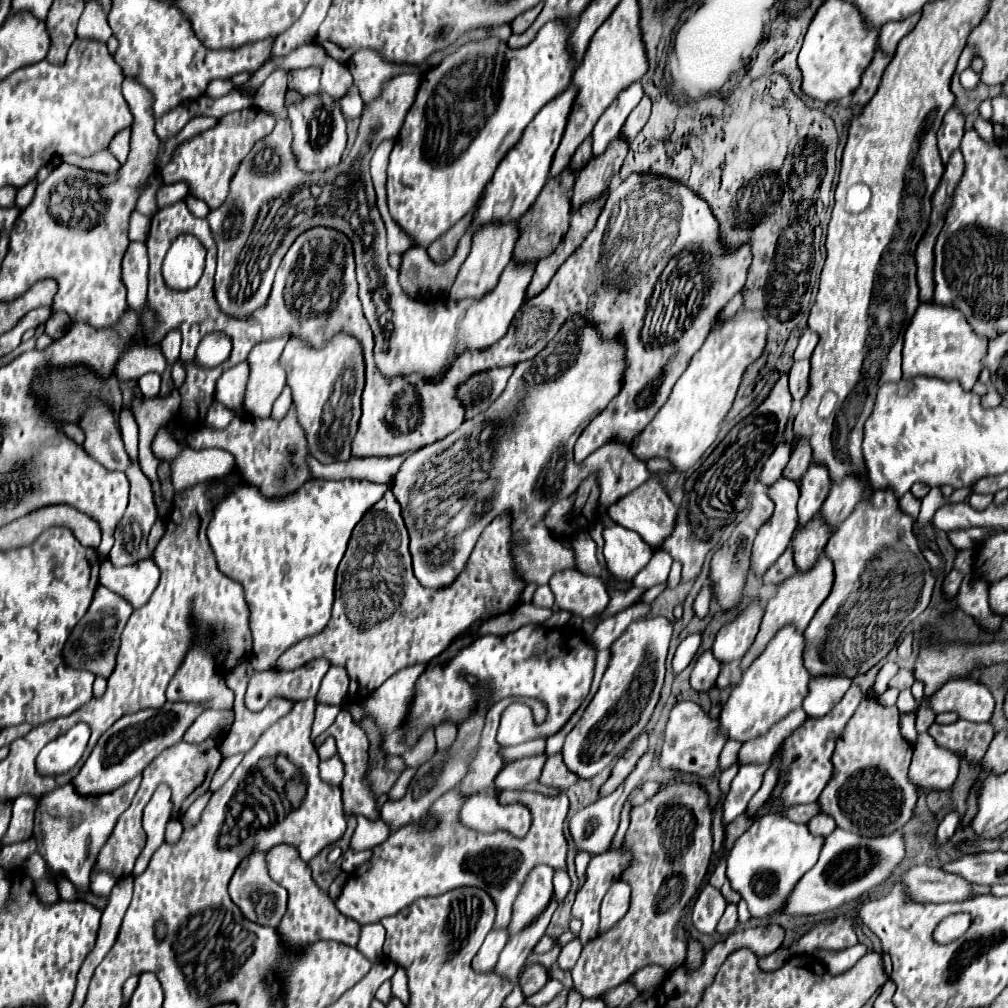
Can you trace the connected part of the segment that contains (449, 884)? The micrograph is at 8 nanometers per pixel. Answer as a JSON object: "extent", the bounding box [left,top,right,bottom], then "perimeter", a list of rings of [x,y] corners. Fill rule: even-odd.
{"extent":[336,790,568,928],"perimeter":[[[450,790],[438,798],[420,820],[392,832],[384,844],[372,850],[372,860],[358,866],[346,878],[336,898],[336,908],[358,924],[372,924],[400,912],[418,898],[440,896],[458,886],[478,886],[486,890],[498,906],[494,928],[506,928],[510,924],[512,904],[534,866],[550,864],[552,868],[566,870],[568,846],[562,828],[568,814],[568,798],[566,794],[544,796],[538,792],[504,790],[500,794],[502,804],[522,802],[532,812],[532,826],[524,838],[514,838],[500,830],[484,834],[468,828],[460,818],[460,808],[466,799],[458,791]],[[426,816],[436,818],[436,826],[426,828]]]}

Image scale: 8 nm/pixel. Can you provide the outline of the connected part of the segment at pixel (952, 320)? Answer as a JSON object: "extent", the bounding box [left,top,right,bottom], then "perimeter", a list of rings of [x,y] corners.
{"extent":[902,302,988,392],"perimeter":[[[922,302],[916,310],[906,334],[904,334],[904,360],[902,360],[902,378],[912,376],[932,376],[940,380],[958,380],[968,392],[976,384],[988,350],[988,340],[976,336],[970,324],[964,320],[962,312],[956,308],[946,308],[940,304]]]}

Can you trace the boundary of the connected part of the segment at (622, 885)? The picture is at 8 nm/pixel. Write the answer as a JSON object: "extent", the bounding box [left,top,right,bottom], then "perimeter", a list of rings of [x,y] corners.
{"extent":[600,880,630,932],"perimeter":[[[622,880],[612,884],[608,894],[600,906],[600,932],[606,932],[612,924],[616,924],[626,912],[630,902],[630,886]]]}

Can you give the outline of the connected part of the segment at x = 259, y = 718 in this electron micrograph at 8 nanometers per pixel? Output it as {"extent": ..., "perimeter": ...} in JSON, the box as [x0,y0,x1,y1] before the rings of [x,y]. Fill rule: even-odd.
{"extent":[220,698,294,758],"perimeter":[[[272,698],[262,712],[254,714],[254,712],[248,712],[242,704],[234,702],[236,722],[220,746],[220,752],[224,752],[224,758],[238,752],[248,752],[268,726],[272,726],[276,720],[280,720],[292,710],[292,704],[294,702],[286,698]]]}

